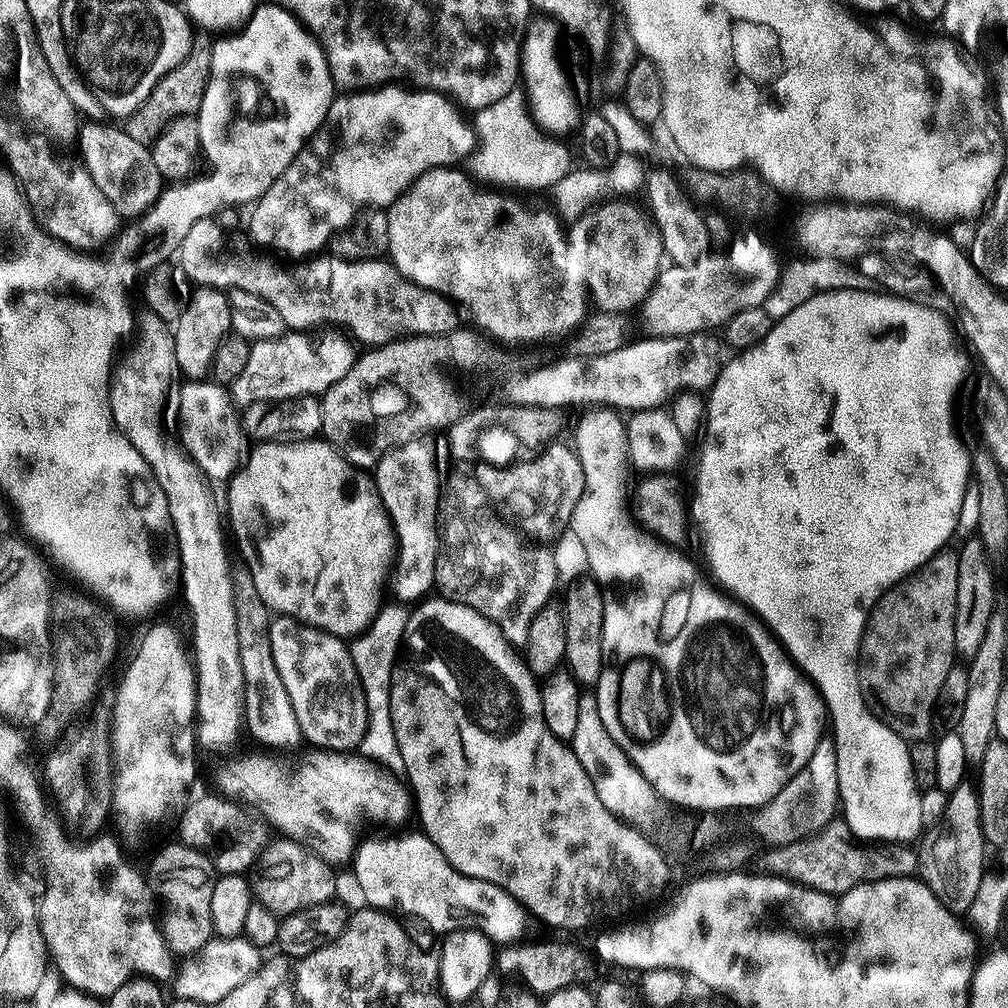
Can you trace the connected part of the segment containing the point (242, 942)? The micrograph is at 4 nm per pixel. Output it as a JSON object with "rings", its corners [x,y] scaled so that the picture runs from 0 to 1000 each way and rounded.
{"rings":[[[242,929],[211,931],[200,938],[200,942],[191,944],[178,957],[173,968],[175,988],[181,992],[191,992],[199,998],[208,998],[220,990],[224,990],[236,978],[240,978],[249,968],[254,967],[260,959],[259,941],[255,940]]]}

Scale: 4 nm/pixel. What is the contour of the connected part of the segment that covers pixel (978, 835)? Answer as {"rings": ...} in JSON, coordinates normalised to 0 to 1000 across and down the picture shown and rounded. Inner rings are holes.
{"rings":[[[957,776],[940,787],[936,812],[926,821],[920,822],[912,834],[912,872],[932,891],[935,899],[949,907],[959,906],[969,890],[978,862],[976,841],[978,834],[972,818],[972,787],[967,777]]]}

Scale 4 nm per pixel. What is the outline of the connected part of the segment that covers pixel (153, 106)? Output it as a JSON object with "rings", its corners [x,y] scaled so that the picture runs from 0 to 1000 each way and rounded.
{"rings":[[[195,31],[190,37],[188,54],[185,54],[185,58],[181,58],[181,62],[177,62],[177,65],[173,65],[173,69],[166,71],[155,82],[153,89],[149,89],[145,101],[141,101],[141,105],[137,105],[137,109],[133,109],[122,120],[123,131],[129,133],[129,137],[133,137],[133,141],[150,144],[152,139],[158,137],[161,129],[170,119],[178,115],[194,115],[197,112],[208,77],[208,58],[212,40],[211,37],[206,36],[209,35],[205,31]]]}

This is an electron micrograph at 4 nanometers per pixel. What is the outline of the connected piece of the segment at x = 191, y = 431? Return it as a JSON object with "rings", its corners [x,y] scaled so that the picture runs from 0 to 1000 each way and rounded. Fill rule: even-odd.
{"rings":[[[210,377],[184,378],[175,396],[179,401],[177,419],[180,443],[190,453],[198,467],[209,478],[223,479],[229,475],[239,459],[244,435],[241,424],[230,399],[229,390]]]}

